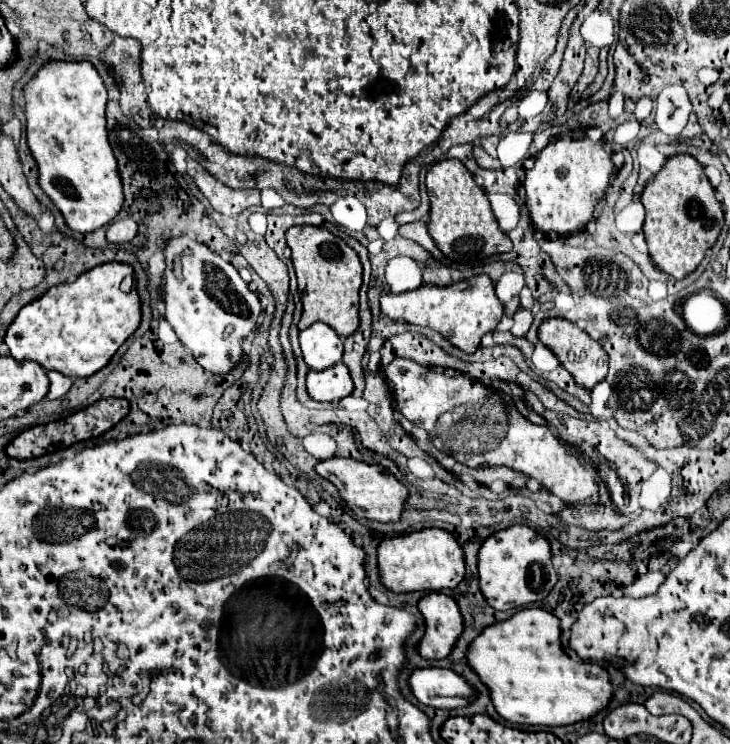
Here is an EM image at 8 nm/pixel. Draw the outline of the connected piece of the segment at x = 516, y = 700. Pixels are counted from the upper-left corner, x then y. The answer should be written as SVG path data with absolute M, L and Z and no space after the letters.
M520 609L510 619L496 621L482 629L482 633L472 639L466 651L468 667L480 677L480 681L490 691L490 701L498 715L510 723L518 725L572 725L590 719L594 713L604 709L610 701L608 671L586 661L580 661L574 653L566 653L560 643L560 621L544 609Z

